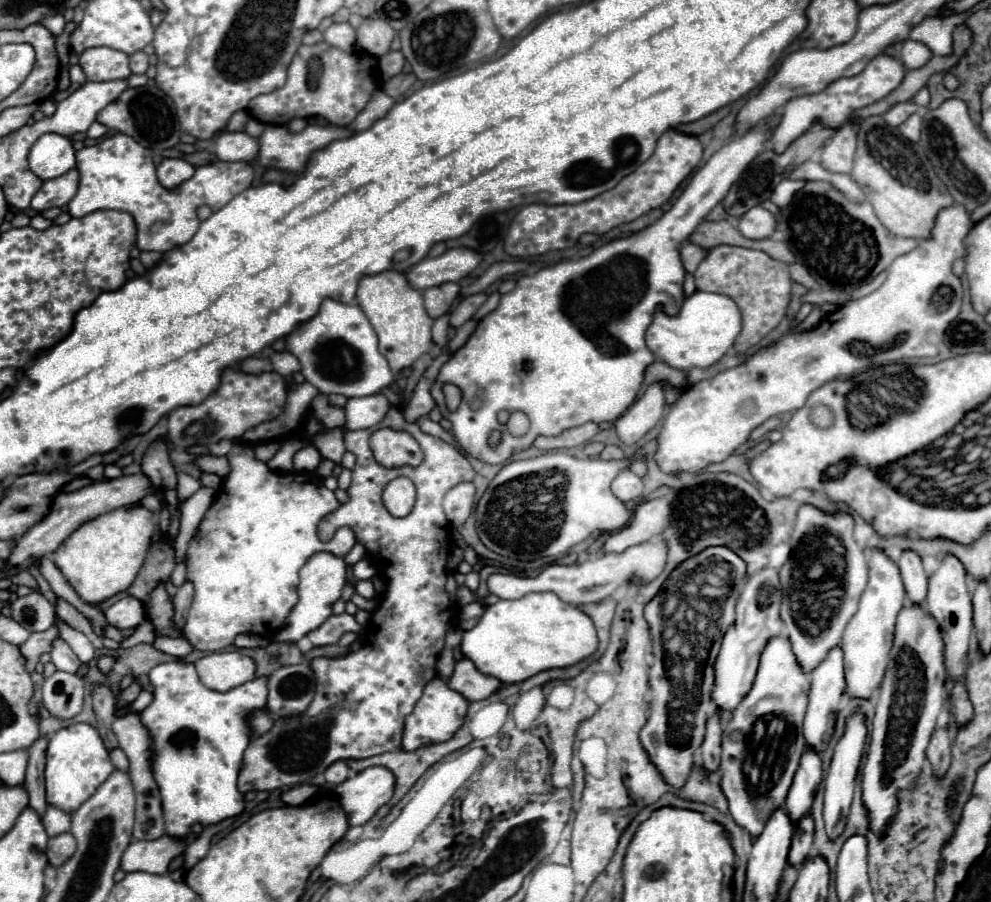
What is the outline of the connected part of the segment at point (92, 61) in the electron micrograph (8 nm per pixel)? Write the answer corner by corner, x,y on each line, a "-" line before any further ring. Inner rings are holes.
92,47
80,55
80,67
92,81
128,79
128,55
110,47

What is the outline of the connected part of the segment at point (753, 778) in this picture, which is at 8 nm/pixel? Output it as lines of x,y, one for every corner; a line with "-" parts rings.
784,637
772,639
762,657
758,675
750,693
742,699
742,703
734,709
730,721
724,725
722,735
722,763
720,763
720,789
728,799
730,815
734,817
736,825
740,825
752,839
760,837
764,823
768,823
772,811
780,809
786,803
794,773
798,769
800,757
804,753
804,737
802,737
802,719
808,705
808,675
800,671
796,657
792,655
790,643

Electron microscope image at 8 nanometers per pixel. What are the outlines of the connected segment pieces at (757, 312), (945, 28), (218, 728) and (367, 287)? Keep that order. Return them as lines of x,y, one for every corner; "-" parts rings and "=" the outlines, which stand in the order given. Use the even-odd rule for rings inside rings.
730,245
714,247
710,249
708,257
698,265
694,277
696,277
696,289
710,293
724,293
732,297
740,307
742,333
734,343
734,349
738,353
746,353
752,347
756,347
786,317
792,297
792,279
788,273
788,265
770,259
762,251
730,247
=
936,15
918,23
912,29
910,39
928,45
934,55
948,55
948,51
952,51
952,31
954,25
948,25
944,17
=
176,661
162,663
150,671
150,681
154,685
154,701
140,713
142,723
150,729
154,739
154,779
160,787
162,809
166,833
172,837
184,837
194,823
210,825
226,817
234,817
244,809
244,797
236,789
238,769
242,763
242,753
250,743
250,729
246,725
246,715
254,709
262,709
266,703
266,677
248,681
232,691
218,693
204,687
196,675
192,663
=
382,271
378,275
366,275
358,283
356,303
366,313
370,325
378,335
378,349
386,357
394,373
410,367
420,355
434,349
430,339
432,319
424,309
424,297
418,289
410,287
408,279
400,271

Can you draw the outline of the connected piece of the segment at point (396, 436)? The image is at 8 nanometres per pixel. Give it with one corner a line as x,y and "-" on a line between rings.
382,428
370,437
370,447
375,460
386,468
399,468
404,465
416,467
422,461
422,451
406,431
392,431

